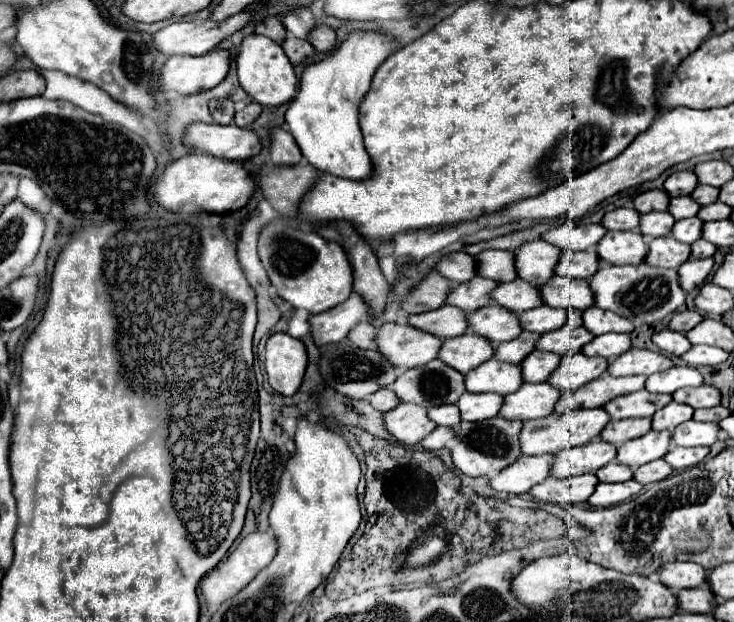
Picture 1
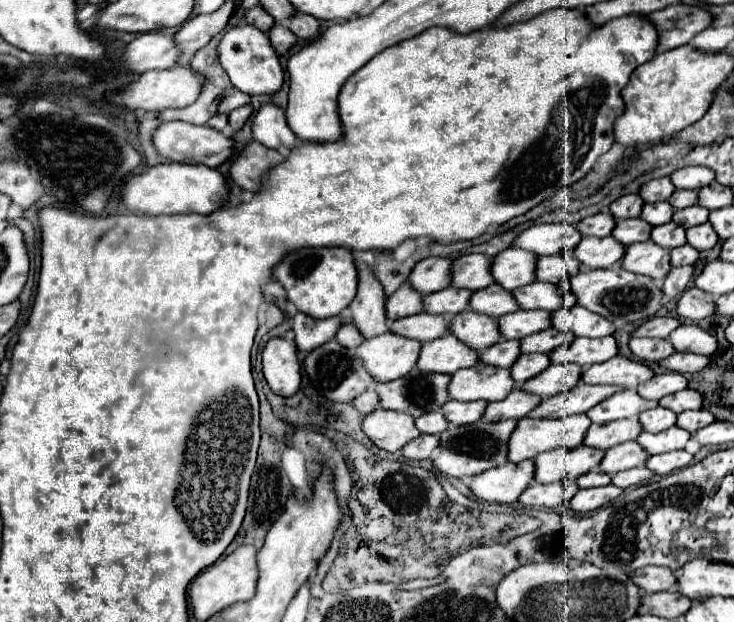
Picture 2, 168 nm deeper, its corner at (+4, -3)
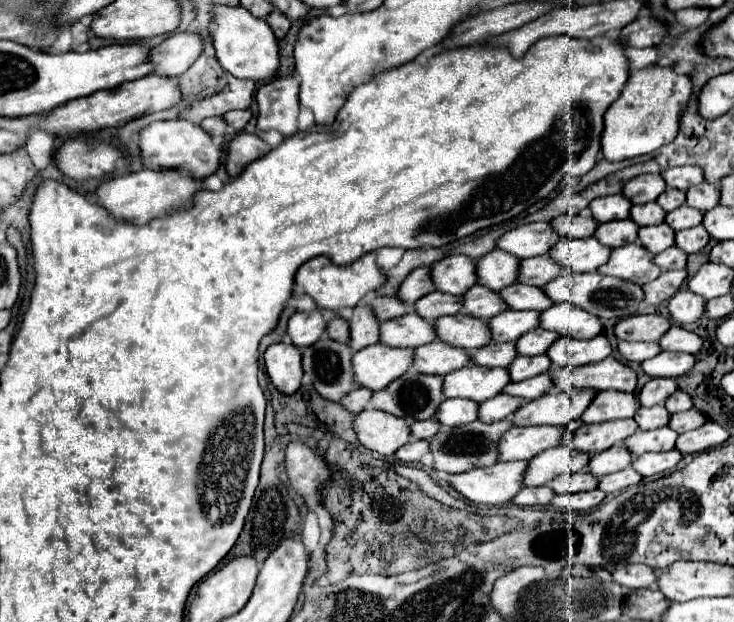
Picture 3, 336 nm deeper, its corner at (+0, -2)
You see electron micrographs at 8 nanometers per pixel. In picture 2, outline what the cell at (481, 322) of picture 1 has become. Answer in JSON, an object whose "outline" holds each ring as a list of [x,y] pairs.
{"outline":[[[463,311],[453,315],[453,319],[449,321],[449,333],[453,333],[459,341],[475,351],[483,351],[495,345],[495,341],[499,341],[501,337],[495,319],[475,311]]]}

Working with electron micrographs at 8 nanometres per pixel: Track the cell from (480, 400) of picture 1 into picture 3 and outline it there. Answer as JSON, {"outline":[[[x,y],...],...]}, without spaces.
{"outline":[[[451,398],[439,406],[435,418],[445,426],[455,426],[455,424],[467,424],[475,420],[477,412],[479,412],[479,404],[475,404],[473,400]]]}

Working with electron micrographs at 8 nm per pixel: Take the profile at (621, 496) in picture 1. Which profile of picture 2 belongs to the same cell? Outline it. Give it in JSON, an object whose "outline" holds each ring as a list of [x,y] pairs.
{"outline":[[[605,485],[605,487],[597,487],[597,489],[583,489],[577,491],[569,501],[567,507],[571,507],[577,513],[587,513],[587,511],[595,511],[603,505],[607,505],[609,501],[613,501],[621,491],[613,485]]]}

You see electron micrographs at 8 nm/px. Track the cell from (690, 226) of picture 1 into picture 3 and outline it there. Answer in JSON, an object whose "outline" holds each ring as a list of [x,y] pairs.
{"outline":[[[665,222],[657,226],[645,226],[639,230],[639,240],[649,252],[659,254],[675,244],[675,230]]]}

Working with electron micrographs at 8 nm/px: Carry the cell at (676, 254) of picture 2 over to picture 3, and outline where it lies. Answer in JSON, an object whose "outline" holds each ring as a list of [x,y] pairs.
{"outline":[[[667,248],[655,256],[655,264],[661,266],[661,270],[675,270],[687,266],[687,254],[681,248]]]}

